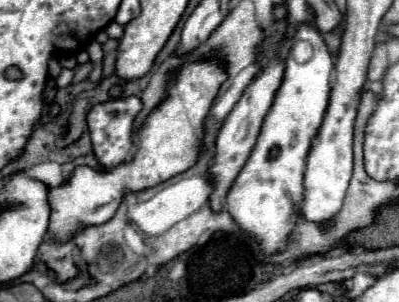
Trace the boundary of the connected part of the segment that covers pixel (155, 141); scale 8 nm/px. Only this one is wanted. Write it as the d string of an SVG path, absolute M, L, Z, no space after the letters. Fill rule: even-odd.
M203 59L183 65L173 85L169 87L169 97L147 117L139 133L139 151L135 153L131 163L117 165L111 171L77 167L61 187L49 189L51 205L49 231L53 239L67 241L71 239L71 235L75 235L79 227L109 221L111 215L115 215L125 193L137 193L141 189L159 185L193 167L203 141L205 117L219 91L219 85L225 79L227 75L217 59Z

